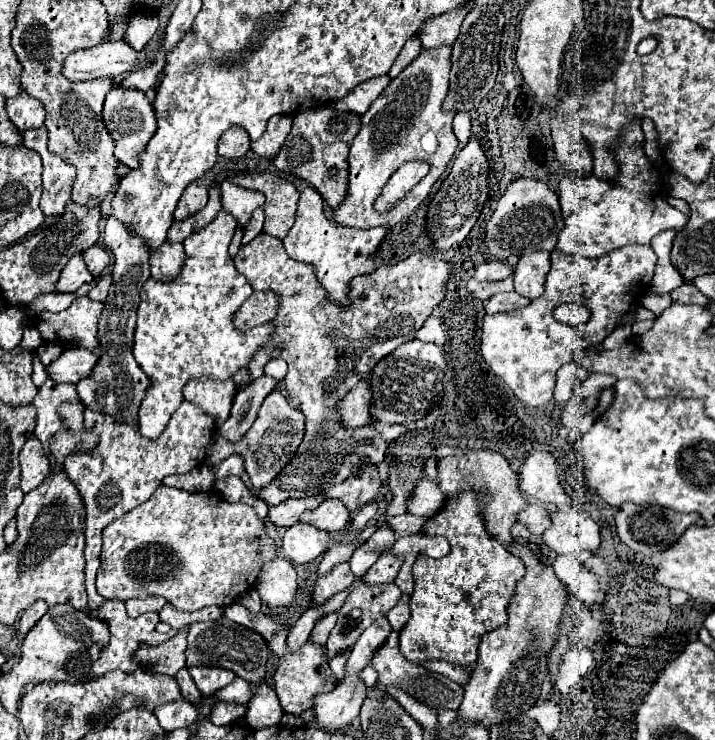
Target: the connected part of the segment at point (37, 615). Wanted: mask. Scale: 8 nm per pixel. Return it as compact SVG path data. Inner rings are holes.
M38 600L34 606L30 606L28 610L24 610L22 616L20 616L20 620L18 620L18 632L22 636L26 636L26 632L30 632L30 628L34 628L34 624L46 614L46 610L48 610L48 606L46 606L44 600Z

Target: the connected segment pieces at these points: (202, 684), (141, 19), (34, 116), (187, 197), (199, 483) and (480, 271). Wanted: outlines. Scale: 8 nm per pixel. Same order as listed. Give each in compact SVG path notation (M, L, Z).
M208 666L190 668L190 674L192 674L198 690L204 696L218 692L220 688L224 688L226 684L230 684L234 680L234 672L224 670L224 668L208 668Z
M134 14L124 40L130 42L136 50L142 50L150 42L158 26L160 26L160 20L156 14Z
M16 96L16 98L8 98L6 100L6 110L10 120L26 130L26 128L40 128L44 126L46 120L46 110L42 108L42 104L38 100L34 100L32 96Z
M196 182L190 184L174 210L174 220L186 220L186 216L194 216L194 212L204 208L206 202L208 202L208 188Z
M207 465L200 466L183 475L167 476L163 484L182 488L182 490L192 490L192 492L211 490L215 482L215 476Z
M484 262L476 268L474 278L480 282L492 282L492 280L504 280L512 274L512 268L504 262Z

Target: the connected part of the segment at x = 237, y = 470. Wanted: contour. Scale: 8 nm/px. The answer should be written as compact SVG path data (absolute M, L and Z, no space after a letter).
M232 454L228 456L224 462L220 462L216 466L216 476L224 478L224 476L242 476L244 474L244 464L242 464L242 456Z

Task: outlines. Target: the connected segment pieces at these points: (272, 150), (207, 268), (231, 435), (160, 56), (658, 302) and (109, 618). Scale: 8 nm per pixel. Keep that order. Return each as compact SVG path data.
M272 116L262 138L252 142L252 150L258 156L276 156L286 136L290 134L290 124L292 124L292 116Z
M220 210L214 222L202 228L202 232L196 232L184 240L186 262L184 262L182 274L174 278L172 282L148 278L140 292L138 322L134 332L134 358L152 380L152 386L146 392L146 398L142 400L140 422L138 422L142 436L146 436L148 440L156 440L166 430L170 416L178 410L178 404L182 404L182 398L184 398L182 388L186 386L188 380L202 378L202 376L230 380L242 366L250 364L256 352L270 340L270 336L276 330L274 322L266 322L266 324L260 324L258 328L250 328L250 332L238 332L234 328L234 312L238 312L238 308L254 292L254 288L246 284L246 276L242 276L236 270L234 262L228 256L228 246L232 242L236 226L238 222L228 212Z
M262 374L252 384L236 392L234 406L230 418L220 426L220 434L226 440L242 440L242 436L252 428L258 408L262 406L264 398L276 388L276 380Z
M160 46L158 54L156 54L156 60L154 60L154 66L150 68L144 68L144 70L136 70L136 72L130 72L118 86L122 88L132 88L132 90L142 90L142 92L150 92L154 82L156 82L156 74L164 68L164 50Z
M649 294L642 299L642 306L652 311L657 317L668 307L672 305L669 294Z
M108 600L108 602L98 610L98 616L104 618L104 620L110 624L110 644L102 650L100 658L92 664L92 668L90 668L90 678L100 676L100 674L104 674L104 672L108 672L108 670L134 672L134 670L138 668L138 664L132 662L132 652L138 648L140 642L160 644L160 642L164 642L164 640L170 640L170 638L176 634L174 630L170 630L168 634L158 634L158 632L154 630L156 624L160 622L156 612L146 612L146 614L142 614L142 616L138 616L138 618L128 618L122 600Z

